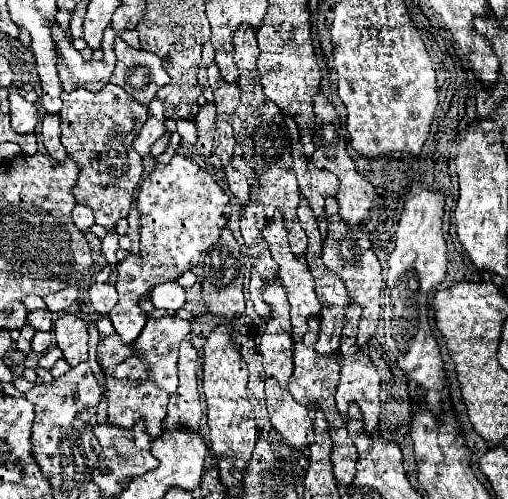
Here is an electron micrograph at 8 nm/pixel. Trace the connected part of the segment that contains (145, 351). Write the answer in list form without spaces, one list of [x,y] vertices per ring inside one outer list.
[[[177,316],[149,318],[135,342],[135,356],[131,356],[127,364],[119,364],[119,368],[115,368],[115,376],[119,376],[119,380],[127,376],[127,380],[135,380],[135,382],[147,380],[147,376],[151,376],[151,380],[159,382],[159,388],[165,388],[169,394],[173,394],[177,388],[177,358],[179,358],[177,350],[179,350],[179,342],[187,336],[189,336],[189,320],[181,320]]]

